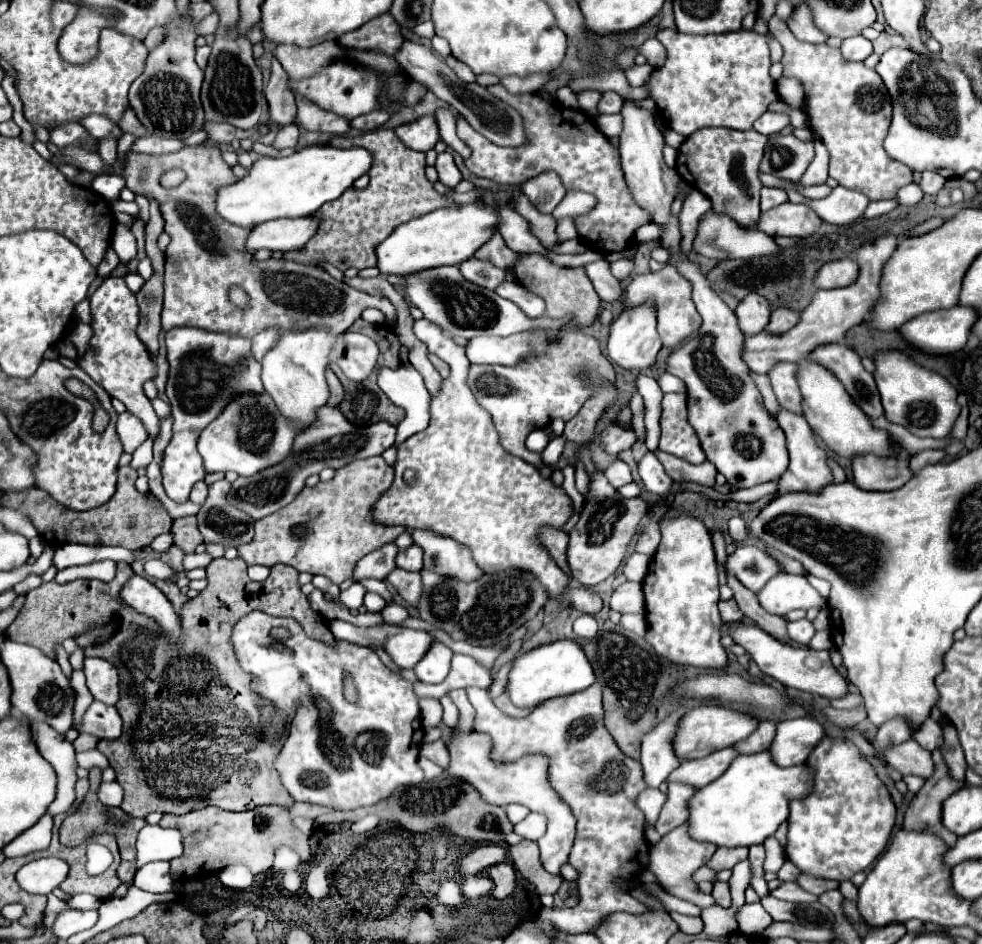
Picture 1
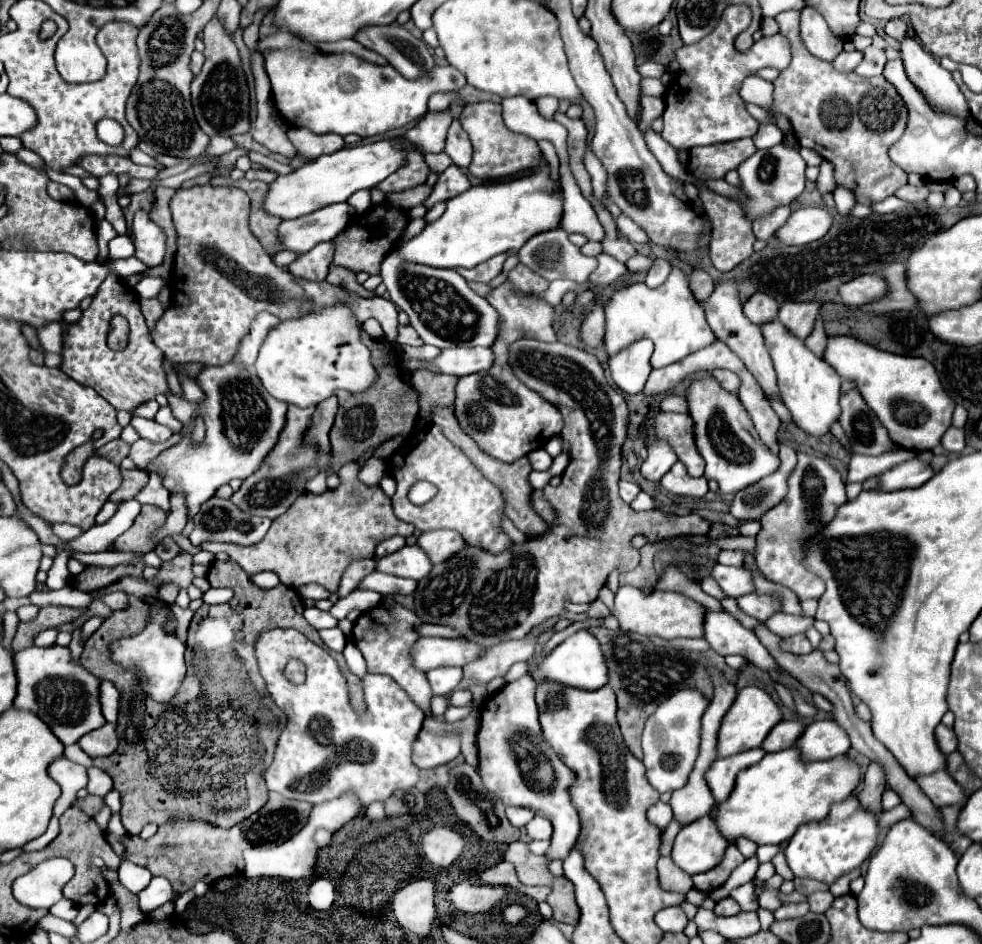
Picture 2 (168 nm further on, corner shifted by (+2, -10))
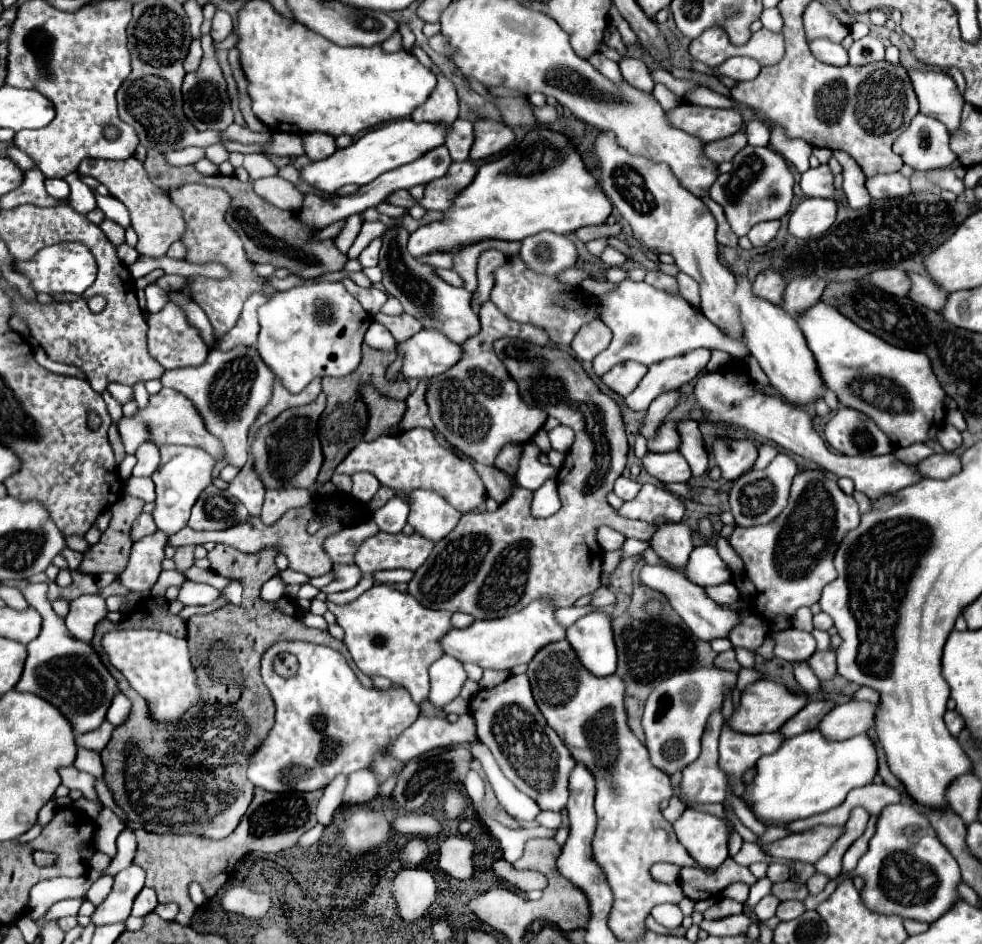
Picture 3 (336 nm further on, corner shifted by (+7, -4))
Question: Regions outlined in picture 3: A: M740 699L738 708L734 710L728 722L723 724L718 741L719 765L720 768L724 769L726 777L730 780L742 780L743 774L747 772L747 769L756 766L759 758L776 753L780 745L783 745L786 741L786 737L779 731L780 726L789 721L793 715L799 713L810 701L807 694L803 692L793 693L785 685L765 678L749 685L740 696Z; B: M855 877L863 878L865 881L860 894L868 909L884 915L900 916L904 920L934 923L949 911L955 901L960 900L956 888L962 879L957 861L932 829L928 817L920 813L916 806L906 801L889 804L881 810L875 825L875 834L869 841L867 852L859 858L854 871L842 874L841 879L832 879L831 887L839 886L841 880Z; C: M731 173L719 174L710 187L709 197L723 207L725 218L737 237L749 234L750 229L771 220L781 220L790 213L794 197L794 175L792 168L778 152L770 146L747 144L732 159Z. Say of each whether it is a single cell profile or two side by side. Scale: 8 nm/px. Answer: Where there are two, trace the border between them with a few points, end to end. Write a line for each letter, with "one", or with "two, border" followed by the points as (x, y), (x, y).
A: two, border (728, 721), (736, 730), (748, 734), (778, 731)
B: one
C: one

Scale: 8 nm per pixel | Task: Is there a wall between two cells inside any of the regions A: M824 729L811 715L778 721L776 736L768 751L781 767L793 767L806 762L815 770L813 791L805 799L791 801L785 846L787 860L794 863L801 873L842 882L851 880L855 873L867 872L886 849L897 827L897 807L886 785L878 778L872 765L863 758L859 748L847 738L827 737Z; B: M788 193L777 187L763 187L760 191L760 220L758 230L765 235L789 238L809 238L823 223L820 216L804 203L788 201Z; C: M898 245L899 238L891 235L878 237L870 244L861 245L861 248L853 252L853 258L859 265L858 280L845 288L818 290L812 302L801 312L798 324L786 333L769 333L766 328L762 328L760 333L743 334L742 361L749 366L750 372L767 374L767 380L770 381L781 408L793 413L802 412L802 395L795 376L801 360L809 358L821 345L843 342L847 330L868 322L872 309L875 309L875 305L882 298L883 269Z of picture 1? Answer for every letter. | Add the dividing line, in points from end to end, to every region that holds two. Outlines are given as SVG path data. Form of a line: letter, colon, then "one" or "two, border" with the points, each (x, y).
A: two, border (826, 737), (816, 745), (806, 761)
B: two, border (788, 201), (782, 202), (761, 213)
C: two, border (797, 364), (790, 360), (777, 360), (766, 370), (767, 373)

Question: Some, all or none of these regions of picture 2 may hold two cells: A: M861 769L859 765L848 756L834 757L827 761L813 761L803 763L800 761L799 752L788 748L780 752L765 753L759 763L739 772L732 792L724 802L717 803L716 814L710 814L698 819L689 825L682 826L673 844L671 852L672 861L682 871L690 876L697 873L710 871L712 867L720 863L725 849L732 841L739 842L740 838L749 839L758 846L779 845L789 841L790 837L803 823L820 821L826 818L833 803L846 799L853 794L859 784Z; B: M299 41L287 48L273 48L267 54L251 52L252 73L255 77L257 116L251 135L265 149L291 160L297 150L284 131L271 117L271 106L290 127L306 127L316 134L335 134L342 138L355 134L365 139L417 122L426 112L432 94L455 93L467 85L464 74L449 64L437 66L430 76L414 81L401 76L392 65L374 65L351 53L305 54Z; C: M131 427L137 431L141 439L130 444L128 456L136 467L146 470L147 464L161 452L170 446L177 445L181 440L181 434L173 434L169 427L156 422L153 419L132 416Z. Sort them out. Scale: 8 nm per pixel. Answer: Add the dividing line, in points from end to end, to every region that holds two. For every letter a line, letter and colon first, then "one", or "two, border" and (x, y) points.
A: two, border (712, 817), (712, 822), (719, 834), (729, 842)
B: two, border (265, 57), (264, 69), (270, 81), (270, 99), (272, 104)
C: two, border (173, 435), (163, 442), (153, 442), (143, 437), (141, 438)

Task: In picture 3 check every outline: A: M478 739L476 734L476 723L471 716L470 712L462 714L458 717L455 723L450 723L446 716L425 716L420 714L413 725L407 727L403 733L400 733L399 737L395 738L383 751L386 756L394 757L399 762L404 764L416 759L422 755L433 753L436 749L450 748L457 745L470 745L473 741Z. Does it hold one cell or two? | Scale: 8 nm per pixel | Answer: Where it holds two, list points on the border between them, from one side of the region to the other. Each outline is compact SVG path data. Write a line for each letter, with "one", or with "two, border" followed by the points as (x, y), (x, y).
A: one

